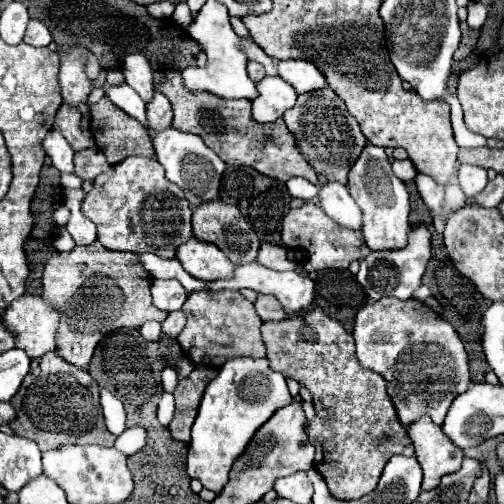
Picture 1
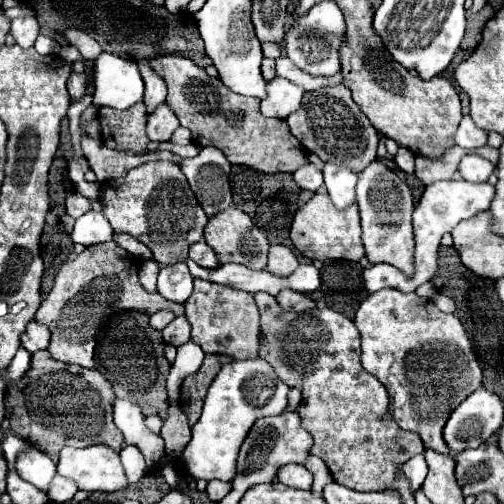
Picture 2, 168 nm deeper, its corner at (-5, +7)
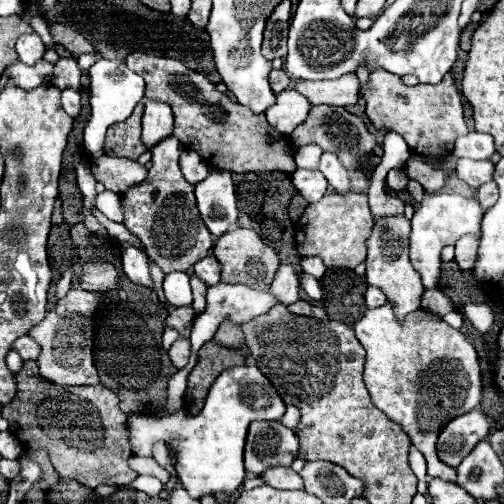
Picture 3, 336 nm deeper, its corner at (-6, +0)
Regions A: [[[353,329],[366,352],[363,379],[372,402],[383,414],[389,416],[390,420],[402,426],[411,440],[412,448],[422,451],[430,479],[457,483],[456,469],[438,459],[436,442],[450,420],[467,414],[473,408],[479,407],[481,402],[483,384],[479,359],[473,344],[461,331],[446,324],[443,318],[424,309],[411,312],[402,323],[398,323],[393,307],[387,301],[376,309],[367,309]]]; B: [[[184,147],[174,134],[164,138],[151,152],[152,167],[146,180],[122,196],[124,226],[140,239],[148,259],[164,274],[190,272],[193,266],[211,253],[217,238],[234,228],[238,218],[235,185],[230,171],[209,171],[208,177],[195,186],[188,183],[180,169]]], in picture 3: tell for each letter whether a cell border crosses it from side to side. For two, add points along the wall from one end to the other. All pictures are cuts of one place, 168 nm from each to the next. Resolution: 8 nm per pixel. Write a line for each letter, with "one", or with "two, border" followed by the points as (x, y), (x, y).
A: one
B: two, border (195, 186), (194, 197), (199, 216), (214, 241)

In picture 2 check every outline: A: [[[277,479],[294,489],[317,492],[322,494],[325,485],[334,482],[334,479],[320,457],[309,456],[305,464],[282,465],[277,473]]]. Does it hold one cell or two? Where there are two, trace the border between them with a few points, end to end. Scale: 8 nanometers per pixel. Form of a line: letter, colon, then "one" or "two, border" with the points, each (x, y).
A: two, border (304, 466), (312, 474), (312, 489)

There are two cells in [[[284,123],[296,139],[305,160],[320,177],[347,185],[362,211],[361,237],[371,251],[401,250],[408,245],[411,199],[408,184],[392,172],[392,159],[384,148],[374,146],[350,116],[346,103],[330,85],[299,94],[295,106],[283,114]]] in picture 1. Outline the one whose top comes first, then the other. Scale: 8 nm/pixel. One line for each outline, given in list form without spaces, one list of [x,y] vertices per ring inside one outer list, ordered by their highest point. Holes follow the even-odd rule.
[[[330,85],[299,94],[295,106],[283,114],[283,119],[296,139],[297,148],[320,177],[347,185],[348,173],[368,140],[362,134],[358,122],[350,116],[346,103],[338,97]]]
[[[367,142],[348,173],[347,188],[362,211],[361,237],[371,251],[401,250],[408,245],[411,199],[408,184],[392,172],[392,159],[384,148]]]

